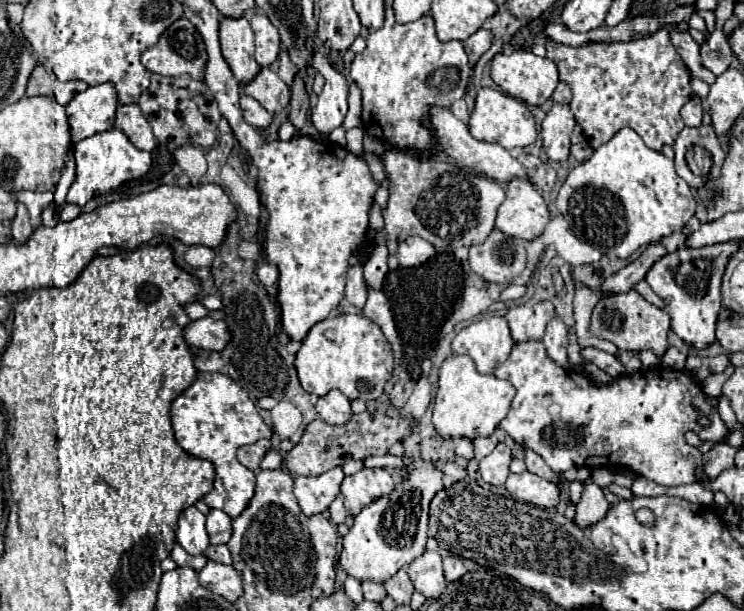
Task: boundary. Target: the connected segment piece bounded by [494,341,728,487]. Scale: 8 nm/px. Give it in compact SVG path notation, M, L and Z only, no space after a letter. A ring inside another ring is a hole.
M526 341L516 343L510 357L498 365L494 371L498 379L506 379L516 387L516 395L512 399L510 411L500 427L522 447L538 453L550 469L572 469L572 467L586 467L596 469L608 465L624 465L630 467L634 473L664 485L676 487L684 483L696 481L696 469L680 469L682 463L698 463L700 455L692 455L692 447L684 441L684 433L692 429L700 435L702 441L724 441L728 431L724 421L720 419L718 411L706 405L702 387L684 371L674 371L666 367L652 367L648 371L636 371L624 377L614 379L610 385L596 387L586 375L578 371L566 371L558 367L548 355L542 341ZM700 413L710 419L708 427L698 423Z

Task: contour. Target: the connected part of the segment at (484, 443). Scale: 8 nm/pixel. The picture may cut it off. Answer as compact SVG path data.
M494 437L474 439L472 443L474 443L474 457L476 457L476 461L482 461L496 447L496 439Z

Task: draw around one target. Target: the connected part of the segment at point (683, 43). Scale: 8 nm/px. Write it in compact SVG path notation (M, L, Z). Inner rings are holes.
M672 29L670 31L670 39L672 39L674 47L678 49L682 61L690 69L690 75L706 81L708 85L712 85L714 79L716 79L716 75L702 65L702 61L700 61L700 45L690 37L690 33L680 33L680 31Z

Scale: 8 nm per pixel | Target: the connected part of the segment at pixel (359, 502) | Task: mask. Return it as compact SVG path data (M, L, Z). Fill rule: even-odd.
M362 469L342 481L342 497L346 513L356 517L366 505L394 491L394 479L388 469Z

